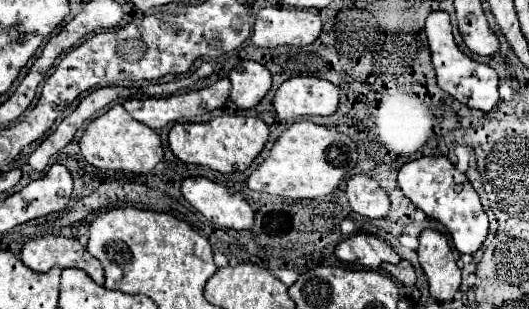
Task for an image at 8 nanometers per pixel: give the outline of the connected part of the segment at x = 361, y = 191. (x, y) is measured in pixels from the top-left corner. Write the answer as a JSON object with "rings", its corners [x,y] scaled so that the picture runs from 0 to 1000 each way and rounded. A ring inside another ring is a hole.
{"rings":[[[669,566],[654,586],[654,638],[662,670],[699,709],[733,696],[737,650],[722,605],[699,566]]]}

